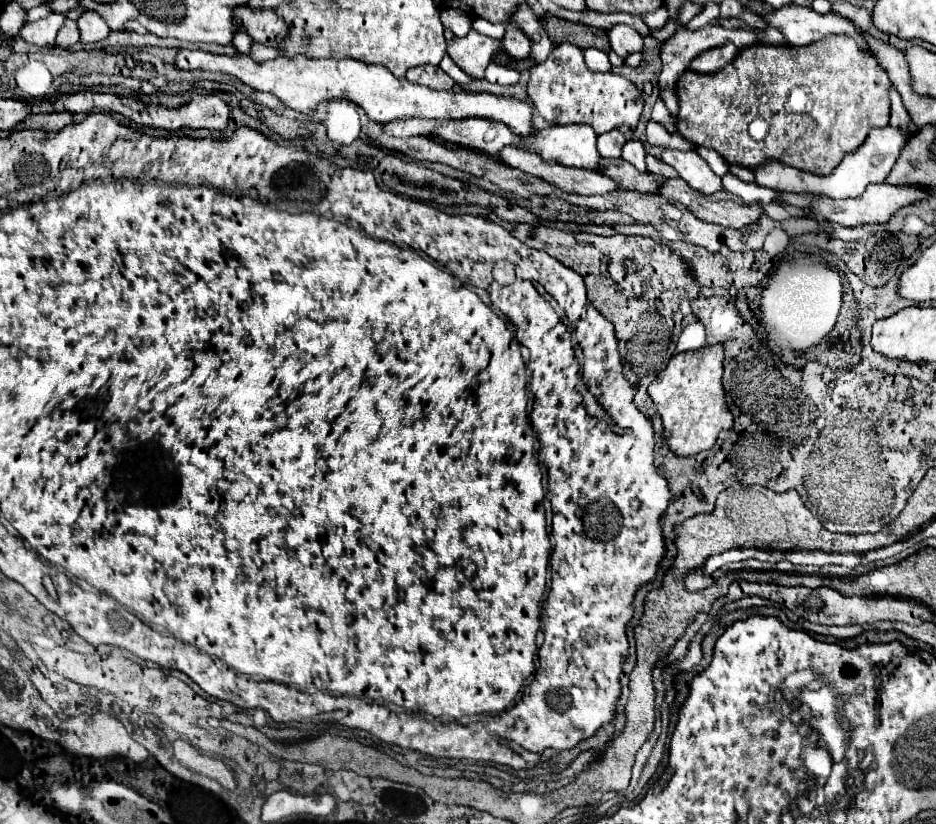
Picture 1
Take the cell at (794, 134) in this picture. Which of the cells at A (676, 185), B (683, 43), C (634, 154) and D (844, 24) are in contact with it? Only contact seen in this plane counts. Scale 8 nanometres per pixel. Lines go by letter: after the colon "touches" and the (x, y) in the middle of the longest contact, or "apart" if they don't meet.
A: apart
B: touches (679, 76)
C: apart
D: touches (830, 36)

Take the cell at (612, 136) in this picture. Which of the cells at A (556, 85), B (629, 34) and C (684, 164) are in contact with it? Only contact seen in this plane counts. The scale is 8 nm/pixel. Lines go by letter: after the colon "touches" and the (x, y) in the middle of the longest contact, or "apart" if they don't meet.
A: touches (607, 131)
B: apart
C: apart

